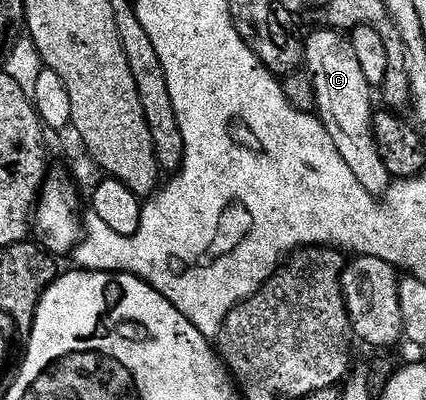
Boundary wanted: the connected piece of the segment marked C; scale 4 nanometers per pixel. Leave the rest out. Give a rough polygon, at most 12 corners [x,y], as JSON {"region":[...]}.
{"region":[[307,35],[315,113],[350,172],[381,197],[372,87],[351,37]]}

